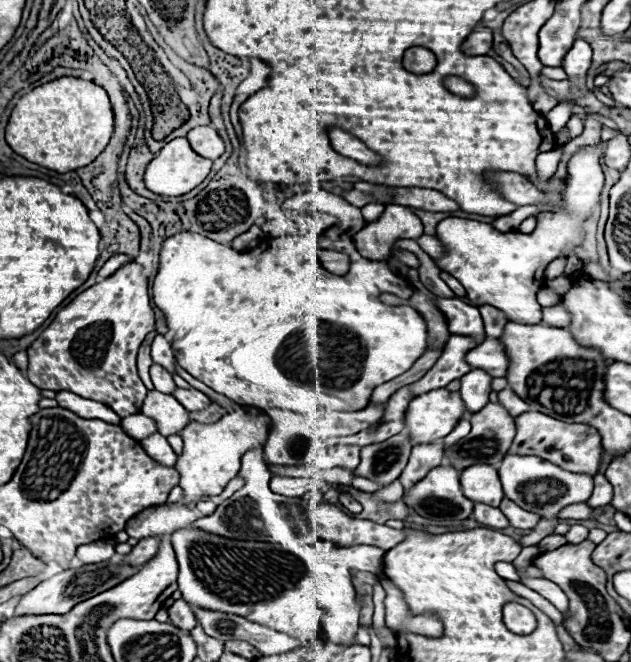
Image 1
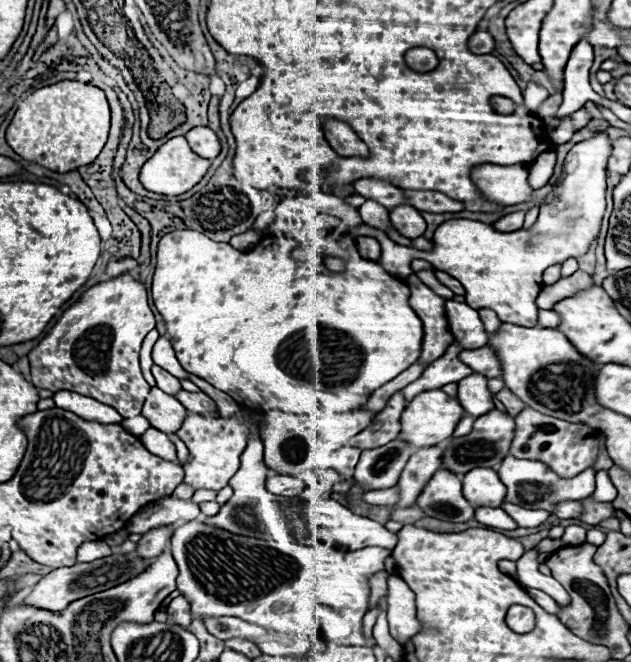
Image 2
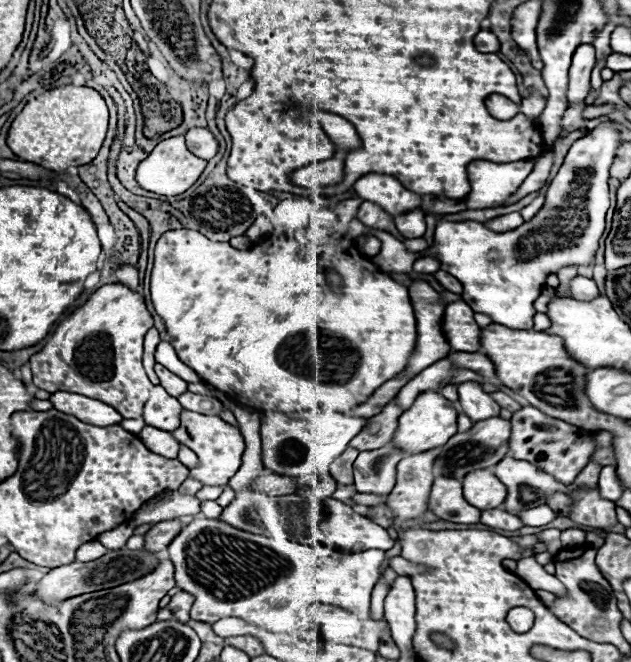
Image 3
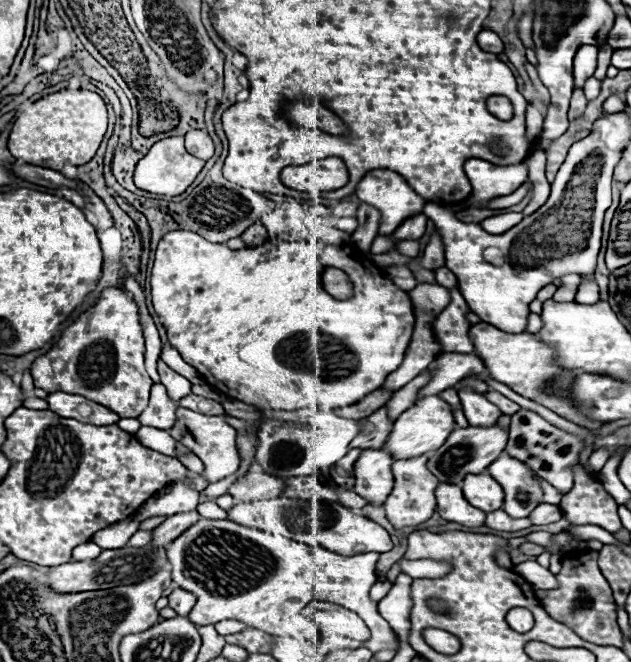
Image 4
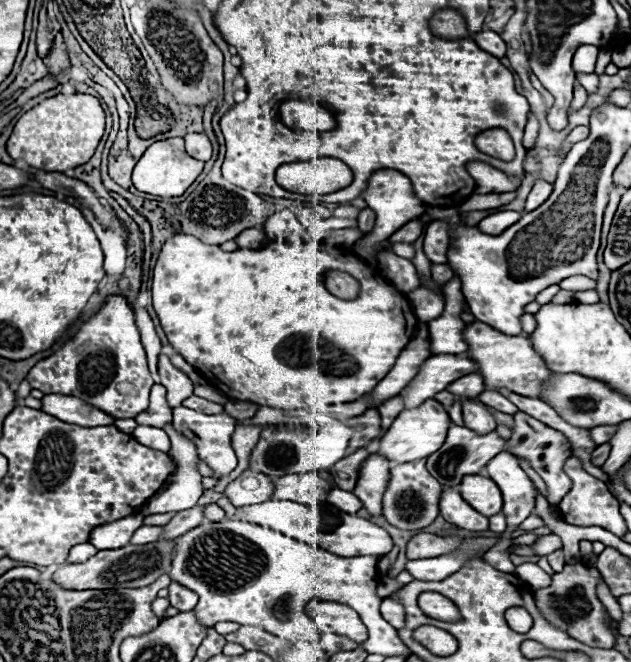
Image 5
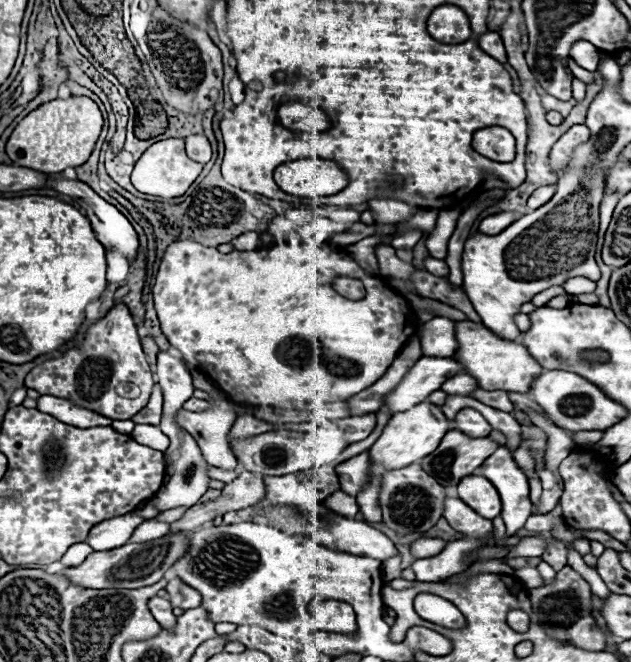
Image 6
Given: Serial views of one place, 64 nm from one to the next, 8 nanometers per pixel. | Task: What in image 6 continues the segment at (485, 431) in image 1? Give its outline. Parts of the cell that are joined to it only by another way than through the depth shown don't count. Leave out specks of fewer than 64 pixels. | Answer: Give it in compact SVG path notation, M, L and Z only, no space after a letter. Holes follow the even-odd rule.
M448 430L438 450L422 460L422 468L442 486L456 486L464 476L476 472L500 444L490 438L468 438L458 430Z

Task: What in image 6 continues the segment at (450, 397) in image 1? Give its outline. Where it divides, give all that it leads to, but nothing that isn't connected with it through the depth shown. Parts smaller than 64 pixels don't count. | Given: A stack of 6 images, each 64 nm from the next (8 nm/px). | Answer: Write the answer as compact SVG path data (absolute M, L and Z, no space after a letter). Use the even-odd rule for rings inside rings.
M420 402L420 404L412 406L410 410L392 414L392 418L384 426L380 438L368 450L370 462L380 464L384 470L400 470L404 466L420 462L422 458L432 454L432 450L438 448L440 440L444 438L444 434L448 430L450 430L450 422L446 420L446 416L442 412L438 412L430 402Z

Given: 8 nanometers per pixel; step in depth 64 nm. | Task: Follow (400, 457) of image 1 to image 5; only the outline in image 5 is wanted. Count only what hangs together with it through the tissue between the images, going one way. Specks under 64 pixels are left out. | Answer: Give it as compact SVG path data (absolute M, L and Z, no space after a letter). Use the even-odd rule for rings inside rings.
M370 454L360 468L360 478L354 494L360 498L370 516L382 514L382 494L388 486L388 470L388 462L378 454Z

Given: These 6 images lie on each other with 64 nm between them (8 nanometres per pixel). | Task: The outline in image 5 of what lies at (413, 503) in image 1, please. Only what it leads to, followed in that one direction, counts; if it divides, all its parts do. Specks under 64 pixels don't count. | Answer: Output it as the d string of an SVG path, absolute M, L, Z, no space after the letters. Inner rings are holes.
M444 490L440 498L440 514L450 524L456 524L458 528L470 530L470 532L484 532L490 528L490 522L486 516L476 512L456 490Z

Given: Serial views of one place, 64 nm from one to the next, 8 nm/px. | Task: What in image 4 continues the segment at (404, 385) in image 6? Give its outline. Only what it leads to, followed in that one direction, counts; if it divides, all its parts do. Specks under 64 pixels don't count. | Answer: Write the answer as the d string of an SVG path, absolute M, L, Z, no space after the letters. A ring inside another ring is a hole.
M440 354L430 366L428 370L432 370L432 378L428 380L426 386L422 386L416 394L416 400L424 398L424 396L436 396L446 388L452 388L454 384L458 384L462 378L466 378L468 374L484 374L486 368L482 364L482 360L474 354Z

